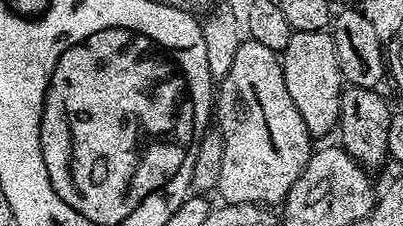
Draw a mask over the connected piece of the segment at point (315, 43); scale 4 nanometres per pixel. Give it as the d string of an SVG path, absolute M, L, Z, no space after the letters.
M330 31L292 32L289 46L281 53L285 90L297 106L297 114L305 122L312 137L327 136L336 131L339 122L339 107L345 91L343 71L337 62L337 46Z

